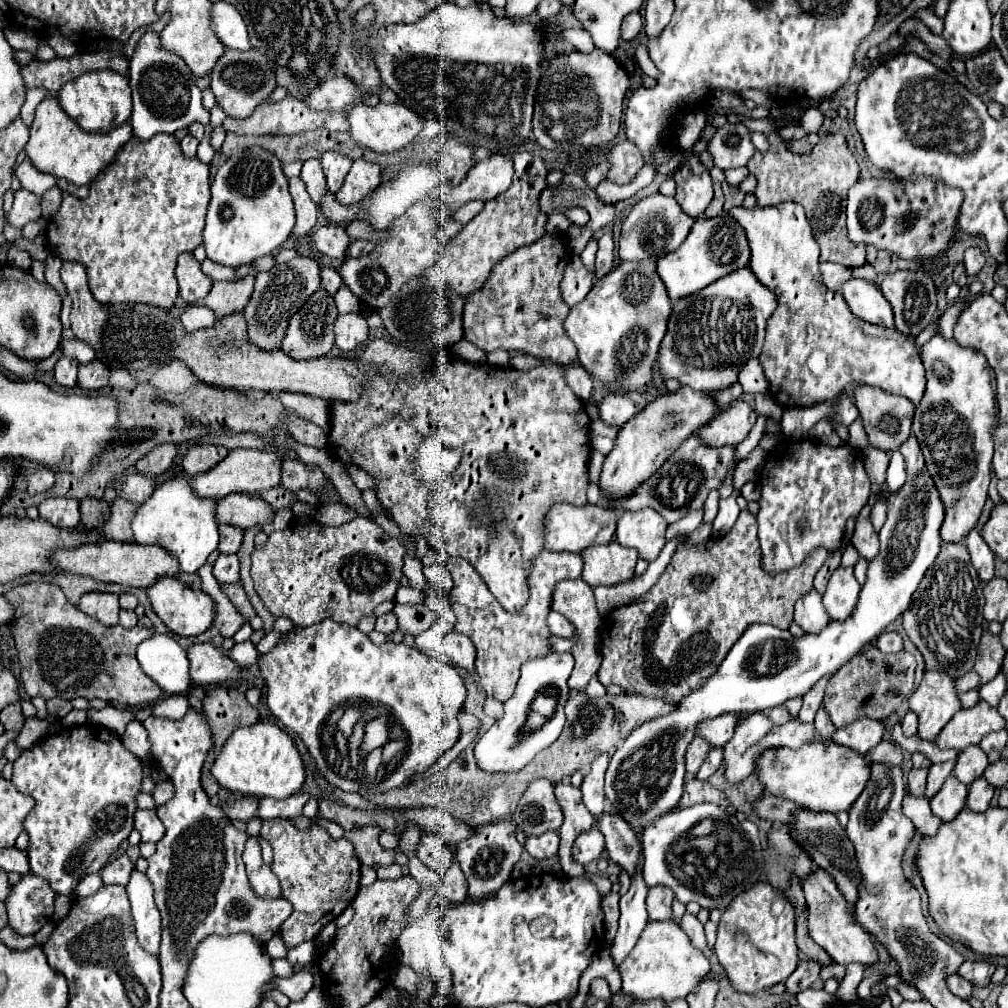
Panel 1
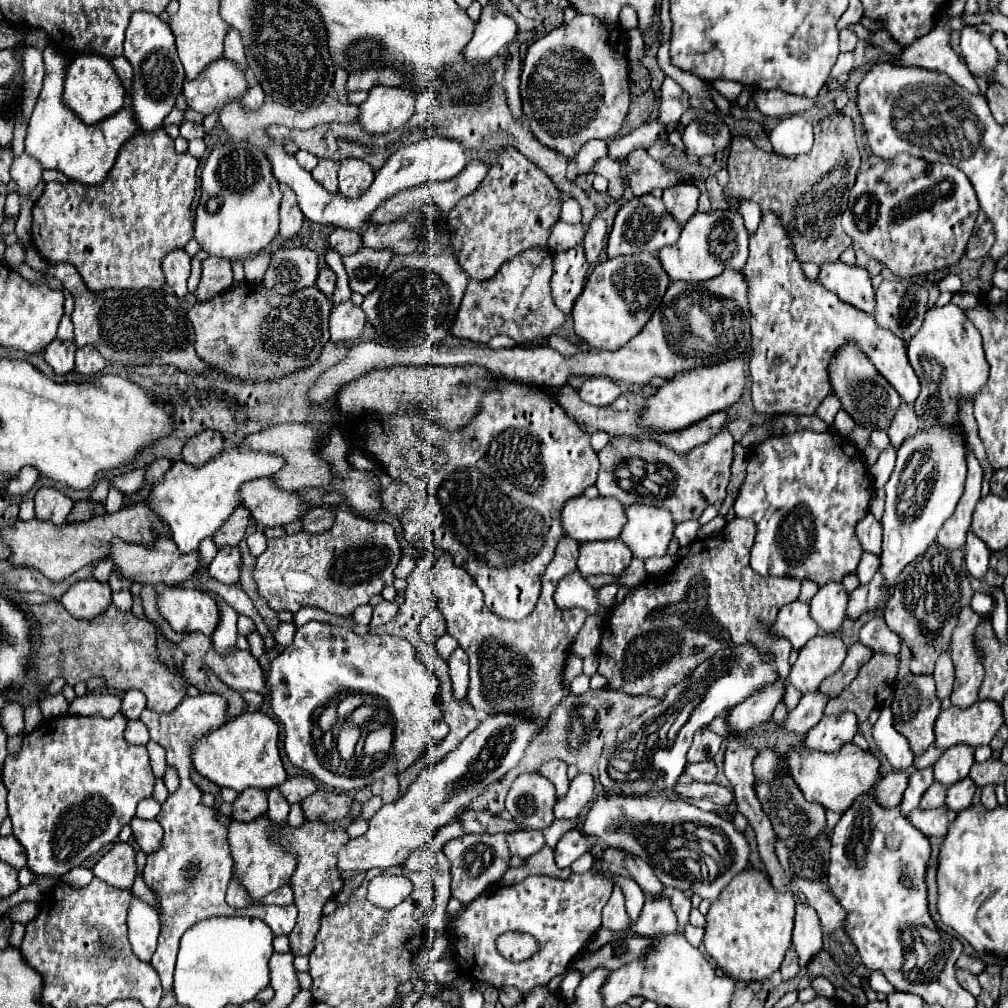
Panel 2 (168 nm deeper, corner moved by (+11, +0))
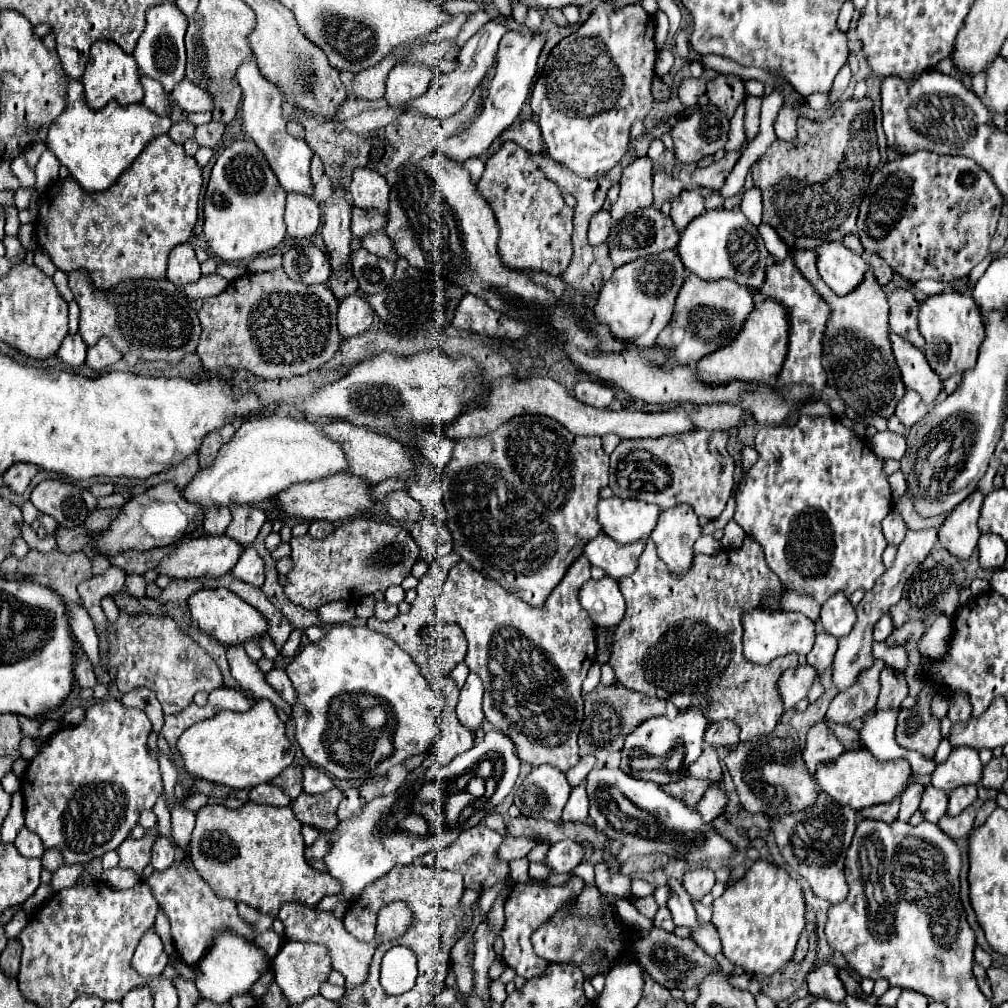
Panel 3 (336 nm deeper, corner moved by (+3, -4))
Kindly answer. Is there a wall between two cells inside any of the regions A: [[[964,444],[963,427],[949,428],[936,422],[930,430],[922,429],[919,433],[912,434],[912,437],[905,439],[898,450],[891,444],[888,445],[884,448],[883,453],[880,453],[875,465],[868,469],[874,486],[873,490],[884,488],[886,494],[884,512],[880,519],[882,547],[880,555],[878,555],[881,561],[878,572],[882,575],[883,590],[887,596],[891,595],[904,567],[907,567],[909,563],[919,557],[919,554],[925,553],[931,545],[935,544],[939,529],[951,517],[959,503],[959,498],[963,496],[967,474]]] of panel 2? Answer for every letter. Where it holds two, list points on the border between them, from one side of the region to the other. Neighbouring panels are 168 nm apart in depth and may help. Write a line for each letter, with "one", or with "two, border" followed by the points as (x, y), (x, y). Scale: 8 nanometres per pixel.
A: two, border (897, 450), (894, 465), (884, 487)

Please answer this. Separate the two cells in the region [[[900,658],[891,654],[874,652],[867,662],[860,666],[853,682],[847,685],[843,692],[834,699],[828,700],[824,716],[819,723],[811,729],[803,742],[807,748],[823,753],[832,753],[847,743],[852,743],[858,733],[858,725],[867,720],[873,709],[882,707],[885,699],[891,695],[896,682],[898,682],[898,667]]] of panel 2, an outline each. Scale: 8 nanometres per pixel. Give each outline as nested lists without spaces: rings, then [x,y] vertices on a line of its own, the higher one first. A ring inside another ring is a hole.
[[[874,652],[867,662],[860,666],[853,682],[847,685],[843,692],[834,699],[828,700],[824,715],[835,715],[841,712],[852,712],[857,716],[858,724],[867,720],[873,709],[882,707],[885,699],[891,695],[896,682],[898,682],[898,667],[900,658],[891,654]]]
[[[841,712],[824,715],[811,729],[803,742],[807,748],[823,753],[832,753],[847,743],[852,743],[858,733],[858,720],[855,713]]]

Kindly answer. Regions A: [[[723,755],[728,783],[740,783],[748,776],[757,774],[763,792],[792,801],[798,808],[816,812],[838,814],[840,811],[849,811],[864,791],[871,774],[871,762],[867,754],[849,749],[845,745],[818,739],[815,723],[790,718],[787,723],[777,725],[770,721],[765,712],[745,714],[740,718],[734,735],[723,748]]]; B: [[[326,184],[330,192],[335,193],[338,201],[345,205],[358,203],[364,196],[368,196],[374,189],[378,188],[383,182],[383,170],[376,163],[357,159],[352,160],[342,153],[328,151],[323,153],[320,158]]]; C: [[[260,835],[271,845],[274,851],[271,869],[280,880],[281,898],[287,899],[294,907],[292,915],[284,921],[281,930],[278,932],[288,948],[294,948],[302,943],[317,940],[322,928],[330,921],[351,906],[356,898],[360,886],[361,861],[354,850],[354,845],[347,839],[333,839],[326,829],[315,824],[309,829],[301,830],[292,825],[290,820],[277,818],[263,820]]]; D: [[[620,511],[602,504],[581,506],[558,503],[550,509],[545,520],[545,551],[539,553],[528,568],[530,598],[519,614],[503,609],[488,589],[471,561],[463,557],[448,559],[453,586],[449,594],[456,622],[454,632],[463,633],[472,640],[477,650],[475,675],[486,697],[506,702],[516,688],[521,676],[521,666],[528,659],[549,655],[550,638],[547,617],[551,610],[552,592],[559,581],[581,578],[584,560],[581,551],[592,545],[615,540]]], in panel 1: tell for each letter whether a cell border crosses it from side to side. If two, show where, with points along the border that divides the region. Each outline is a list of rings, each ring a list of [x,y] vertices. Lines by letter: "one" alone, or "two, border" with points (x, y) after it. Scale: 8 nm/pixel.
A: two, border (817, 739), (795, 748), (768, 748), (756, 760), (755, 773)
B: two, border (353, 160), (341, 186), (335, 194)
C: one
D: two, border (545, 550), (566, 550), (580, 553)

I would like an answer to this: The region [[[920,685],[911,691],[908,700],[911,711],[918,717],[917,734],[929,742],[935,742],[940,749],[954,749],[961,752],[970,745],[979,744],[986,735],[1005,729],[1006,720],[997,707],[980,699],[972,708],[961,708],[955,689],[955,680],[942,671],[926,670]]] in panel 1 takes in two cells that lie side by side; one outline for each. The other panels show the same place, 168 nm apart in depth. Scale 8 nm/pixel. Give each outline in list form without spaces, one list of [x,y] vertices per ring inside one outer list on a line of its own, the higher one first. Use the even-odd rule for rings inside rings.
[[[933,670],[925,672],[907,701],[918,717],[917,734],[926,741],[935,742],[942,728],[960,711],[961,702],[955,680],[949,674]]]
[[[980,699],[972,708],[960,708],[938,733],[935,744],[940,749],[961,752],[970,745],[979,744],[986,735],[1005,727],[1006,720],[997,707]]]

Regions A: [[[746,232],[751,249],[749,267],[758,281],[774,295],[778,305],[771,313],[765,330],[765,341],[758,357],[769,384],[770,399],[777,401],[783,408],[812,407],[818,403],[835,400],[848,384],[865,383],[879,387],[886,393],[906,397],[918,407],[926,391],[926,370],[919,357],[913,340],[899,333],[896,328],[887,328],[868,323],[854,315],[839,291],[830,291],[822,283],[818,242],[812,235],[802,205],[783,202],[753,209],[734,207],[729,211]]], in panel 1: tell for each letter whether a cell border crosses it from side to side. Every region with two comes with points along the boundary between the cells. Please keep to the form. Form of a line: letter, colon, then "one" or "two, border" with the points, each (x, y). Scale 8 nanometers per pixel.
A: one

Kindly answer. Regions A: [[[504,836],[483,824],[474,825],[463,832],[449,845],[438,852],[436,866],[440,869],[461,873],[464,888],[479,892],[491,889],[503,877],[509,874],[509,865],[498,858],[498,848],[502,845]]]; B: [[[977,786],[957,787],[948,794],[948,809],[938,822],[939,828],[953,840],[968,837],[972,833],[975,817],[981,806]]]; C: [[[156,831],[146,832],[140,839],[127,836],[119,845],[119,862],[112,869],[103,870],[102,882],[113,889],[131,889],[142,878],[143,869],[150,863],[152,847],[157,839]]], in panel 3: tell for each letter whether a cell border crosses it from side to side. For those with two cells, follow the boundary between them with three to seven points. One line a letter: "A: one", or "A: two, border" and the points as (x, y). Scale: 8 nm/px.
A: one
B: two, border (978, 798), (959, 814), (954, 816), (945, 814)
C: two, border (117, 864), (129, 867), (140, 877)

